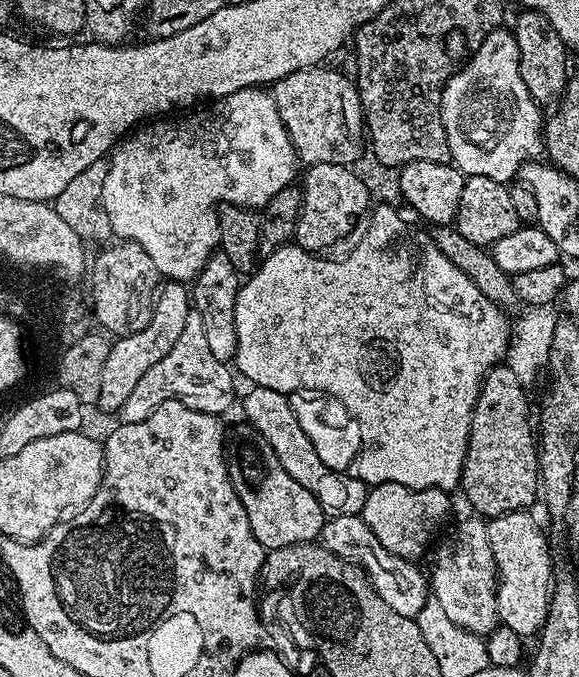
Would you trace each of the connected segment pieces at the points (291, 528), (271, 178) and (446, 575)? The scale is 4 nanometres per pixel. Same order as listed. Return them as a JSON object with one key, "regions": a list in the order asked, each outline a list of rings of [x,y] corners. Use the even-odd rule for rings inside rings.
{"regions":[[[[240,422],[233,432],[231,429],[226,440],[226,455],[230,482],[246,510],[246,518],[250,518],[250,530],[254,530],[254,538],[258,538],[265,550],[312,544],[323,533],[326,517],[322,506],[318,506],[318,498],[314,498],[314,494],[310,494],[306,486],[294,482],[294,478],[286,474],[282,462],[278,462],[278,454],[270,450],[270,442],[266,442],[266,438],[262,438],[262,434],[258,434],[258,430],[254,430],[251,424]]],[[[263,87],[243,88],[234,94],[223,96],[220,100],[211,101],[211,103],[199,110],[192,110],[187,114],[177,116],[180,116],[177,120],[168,120],[172,118],[153,119],[151,122],[137,127],[135,131],[123,137],[117,143],[116,147],[112,149],[108,160],[108,173],[106,174],[106,182],[102,186],[102,198],[104,199],[104,209],[108,215],[108,224],[120,240],[132,240],[138,246],[142,246],[142,250],[146,250],[146,254],[150,254],[150,258],[161,277],[172,282],[191,282],[200,273],[209,256],[217,251],[220,246],[220,217],[211,217],[209,215],[213,202],[218,202],[222,206],[237,204],[239,208],[263,210],[280,190],[296,180],[294,178],[298,157],[296,147],[292,145],[290,134],[278,114],[278,106],[274,102],[272,93]]],[[[483,519],[464,520],[440,545],[432,556],[430,592],[446,610],[450,622],[462,626],[473,635],[484,638],[498,627],[496,614],[496,563],[490,550],[488,525]]]]}

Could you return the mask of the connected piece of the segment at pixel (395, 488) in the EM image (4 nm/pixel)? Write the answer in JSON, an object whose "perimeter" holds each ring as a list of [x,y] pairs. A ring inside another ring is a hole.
{"perimeter":[[[401,483],[373,485],[361,516],[386,550],[403,560],[417,561],[450,512],[449,493],[437,488],[416,489]]]}

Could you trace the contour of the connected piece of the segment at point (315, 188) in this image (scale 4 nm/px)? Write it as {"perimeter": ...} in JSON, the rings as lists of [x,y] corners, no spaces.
{"perimeter":[[[314,164],[307,171],[302,182],[303,200],[294,243],[307,252],[320,254],[323,248],[332,248],[343,236],[351,234],[356,219],[369,211],[370,197],[362,178],[347,164]]]}

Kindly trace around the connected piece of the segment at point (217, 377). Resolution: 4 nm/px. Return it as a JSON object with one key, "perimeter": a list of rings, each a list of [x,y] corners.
{"perimeter":[[[189,309],[186,316],[185,329],[181,337],[174,342],[174,347],[161,361],[150,366],[138,386],[126,398],[126,402],[120,407],[118,416],[125,424],[130,422],[142,422],[151,414],[152,409],[162,406],[167,400],[177,400],[199,412],[211,412],[224,414],[224,411],[232,404],[236,396],[236,384],[232,381],[233,369],[227,361],[222,361],[210,352],[207,345],[206,330],[203,329],[202,314],[195,309]]]}

